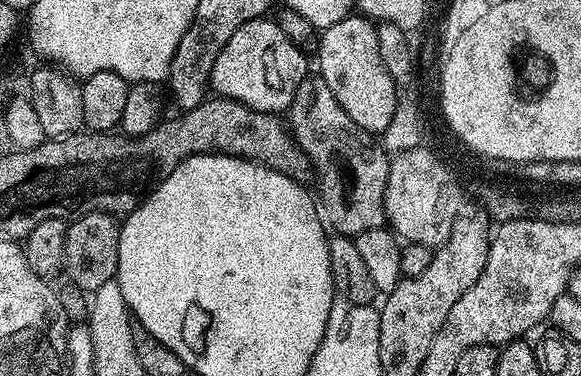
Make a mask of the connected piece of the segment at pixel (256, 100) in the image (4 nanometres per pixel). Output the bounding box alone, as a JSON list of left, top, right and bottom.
[209,18,308,114]

